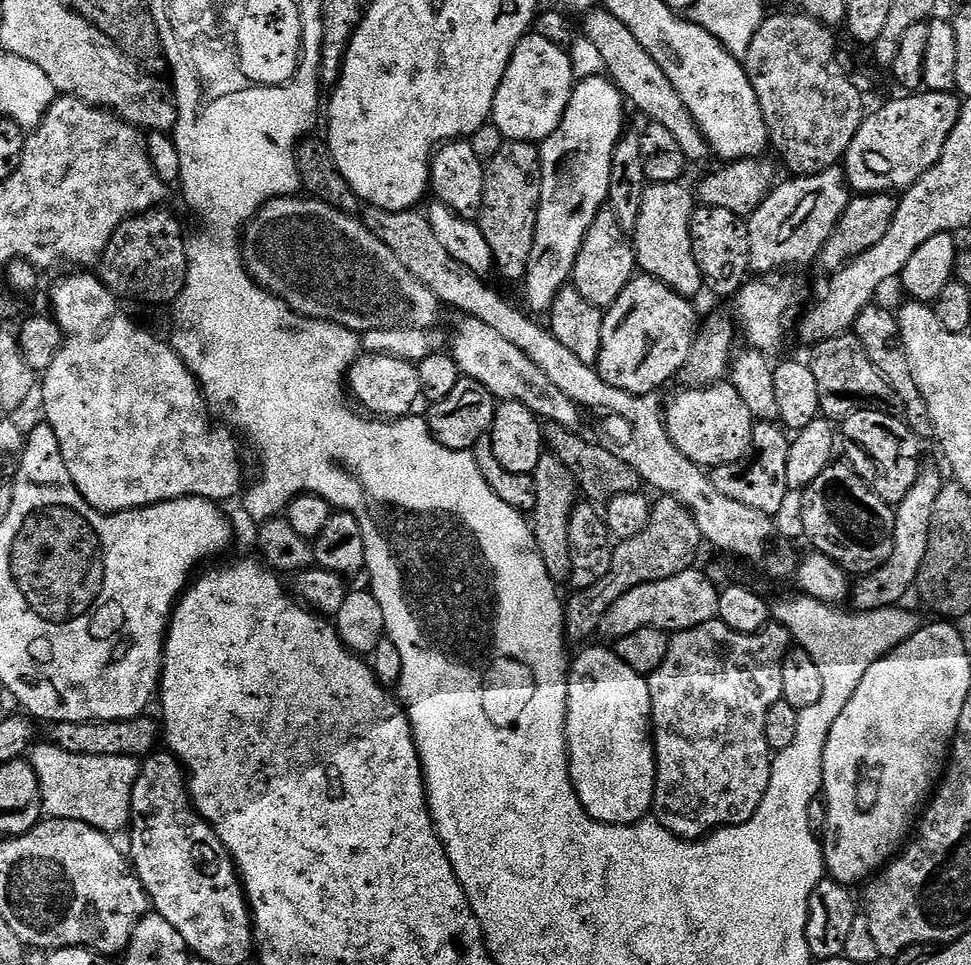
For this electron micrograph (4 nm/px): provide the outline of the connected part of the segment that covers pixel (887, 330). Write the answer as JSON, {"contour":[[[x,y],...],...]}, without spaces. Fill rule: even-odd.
{"contour":[[[873,302],[862,310],[862,314],[858,314],[854,334],[858,342],[862,342],[870,362],[874,362],[874,366],[884,375],[886,382],[890,382],[894,394],[898,394],[900,407],[912,433],[921,438],[931,437],[932,423],[928,417],[926,402],[918,390],[918,382],[914,382],[914,374],[910,374],[910,362],[906,358],[906,350],[900,337],[900,322],[897,313],[891,312],[888,308],[879,308],[878,305],[879,303]]]}

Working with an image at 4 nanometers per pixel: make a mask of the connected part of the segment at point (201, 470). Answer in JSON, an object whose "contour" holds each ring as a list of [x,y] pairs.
{"contour":[[[76,270],[73,276],[64,276],[52,288],[52,311],[57,326],[63,332],[63,344],[47,371],[42,376],[42,392],[44,388],[44,416],[43,419],[52,427],[58,438],[58,446],[62,458],[66,462],[66,470],[70,470],[70,478],[82,494],[82,498],[91,508],[105,514],[114,512],[129,512],[135,508],[144,508],[147,504],[170,502],[187,496],[197,496],[207,500],[225,502],[231,496],[239,497],[245,487],[244,460],[240,457],[241,441],[235,440],[233,429],[227,426],[214,425],[213,417],[208,410],[208,403],[204,401],[204,393],[196,376],[182,362],[180,355],[172,349],[171,343],[159,344],[144,328],[139,328],[126,313],[123,312],[121,301],[108,287],[101,282],[99,275],[88,270]]]}

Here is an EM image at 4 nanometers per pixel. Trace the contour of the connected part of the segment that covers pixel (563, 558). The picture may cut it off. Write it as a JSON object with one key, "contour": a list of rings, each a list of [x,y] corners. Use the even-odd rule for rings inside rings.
{"contour":[[[551,454],[541,456],[531,476],[534,478],[534,490],[538,494],[534,510],[530,513],[534,547],[542,562],[546,562],[546,574],[550,574],[554,581],[564,582],[570,574],[570,514],[573,505],[578,502],[576,479]]]}

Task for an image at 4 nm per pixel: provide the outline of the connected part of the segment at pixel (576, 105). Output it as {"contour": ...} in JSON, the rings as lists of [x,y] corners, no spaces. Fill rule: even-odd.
{"contour":[[[601,74],[581,80],[572,89],[561,124],[539,145],[542,194],[538,210],[538,226],[534,234],[534,250],[530,250],[528,272],[522,281],[525,300],[523,303],[533,313],[547,313],[555,302],[555,296],[571,281],[574,262],[578,258],[578,250],[582,250],[586,230],[590,230],[590,222],[594,222],[601,208],[608,203],[610,162],[616,144],[626,131],[624,108],[626,109],[624,97],[607,75]]]}

